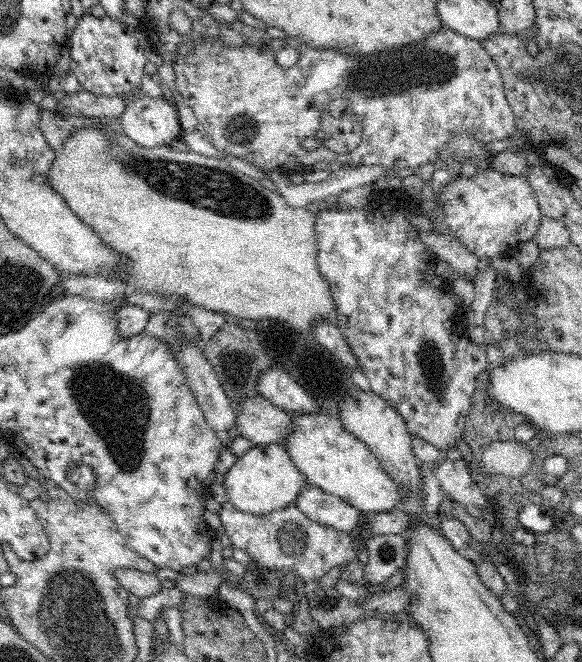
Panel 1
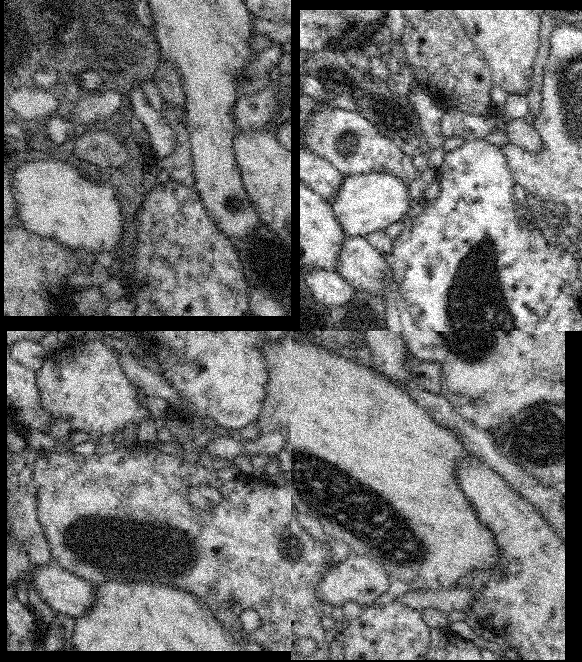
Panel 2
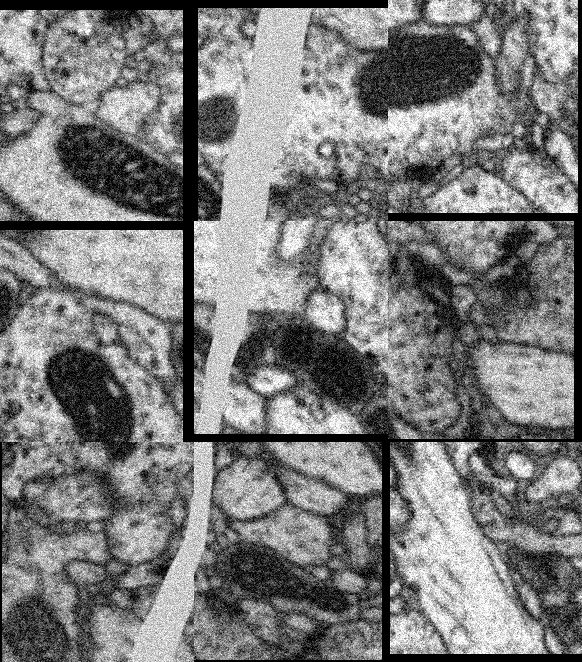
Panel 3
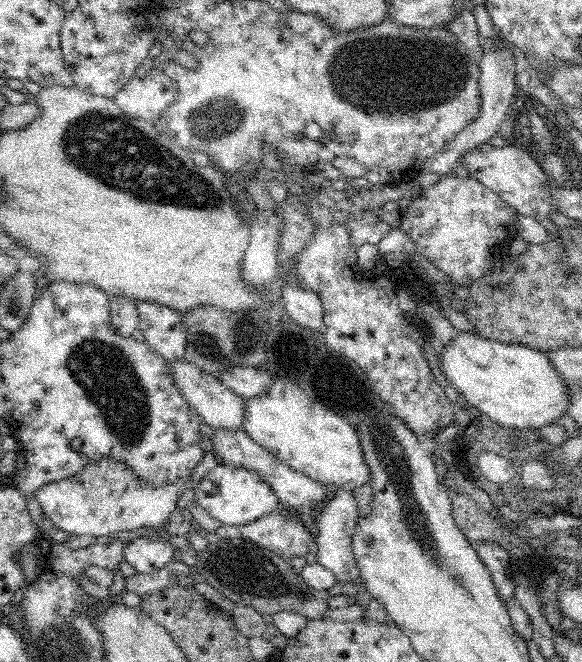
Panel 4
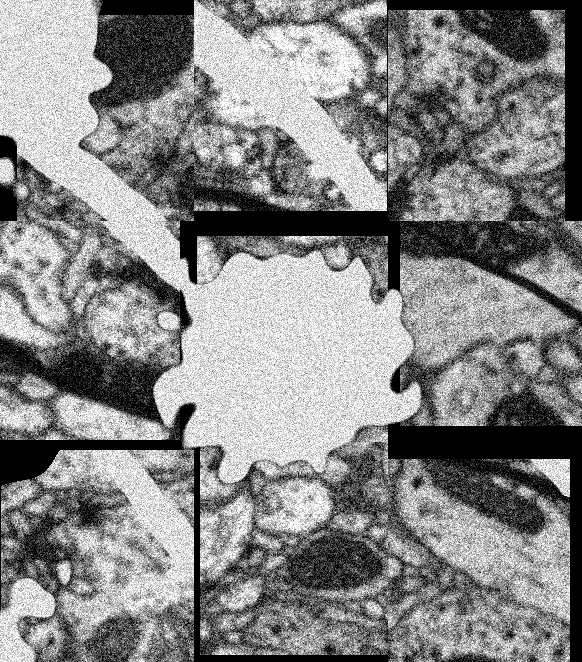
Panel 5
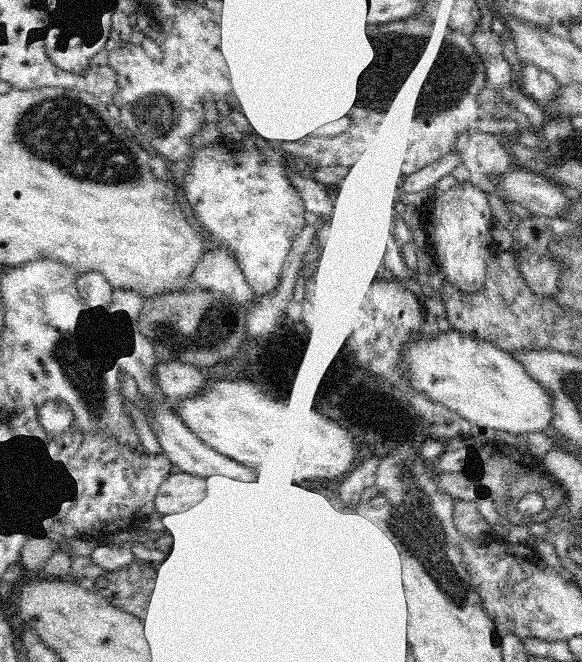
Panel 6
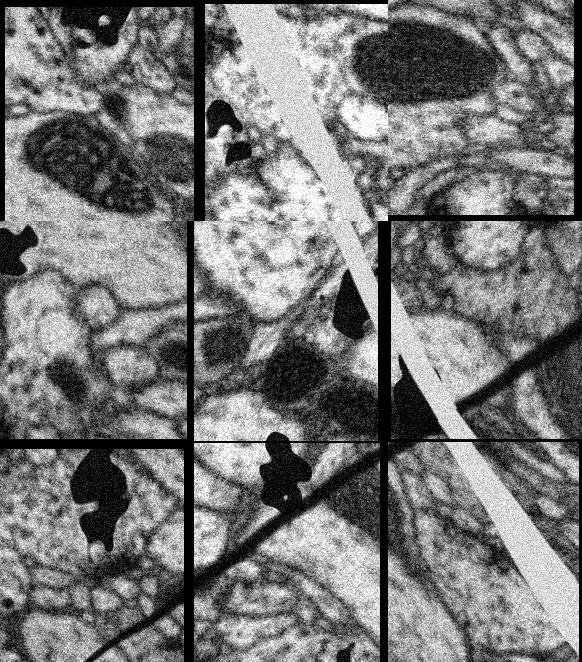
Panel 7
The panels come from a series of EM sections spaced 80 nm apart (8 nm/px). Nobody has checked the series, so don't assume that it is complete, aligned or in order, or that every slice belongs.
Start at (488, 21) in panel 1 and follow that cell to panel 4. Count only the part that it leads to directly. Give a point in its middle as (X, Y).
(428, 7)

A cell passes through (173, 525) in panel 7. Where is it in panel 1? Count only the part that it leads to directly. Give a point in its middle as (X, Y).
(265, 479)

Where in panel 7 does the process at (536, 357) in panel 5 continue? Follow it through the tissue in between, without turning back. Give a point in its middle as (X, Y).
(98, 305)

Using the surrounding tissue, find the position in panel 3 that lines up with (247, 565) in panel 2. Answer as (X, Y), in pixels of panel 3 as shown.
(309, 93)

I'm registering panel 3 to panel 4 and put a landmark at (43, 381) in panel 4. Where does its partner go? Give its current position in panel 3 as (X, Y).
(20, 388)

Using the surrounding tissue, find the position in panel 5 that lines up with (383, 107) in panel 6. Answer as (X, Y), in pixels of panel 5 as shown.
(138, 97)

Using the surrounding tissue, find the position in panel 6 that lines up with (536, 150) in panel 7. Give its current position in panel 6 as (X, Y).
(503, 168)

